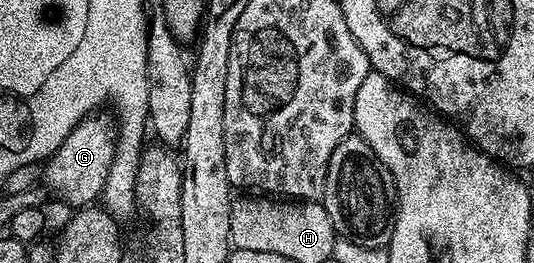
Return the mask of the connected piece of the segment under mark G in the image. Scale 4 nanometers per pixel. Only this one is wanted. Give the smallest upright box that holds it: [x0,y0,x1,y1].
[43,112,117,208]

